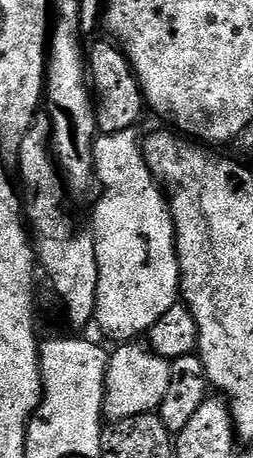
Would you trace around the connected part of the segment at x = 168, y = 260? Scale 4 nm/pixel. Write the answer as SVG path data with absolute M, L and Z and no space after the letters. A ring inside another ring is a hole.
M136 129L115 132L114 134L101 134L93 144L93 161L95 163L95 178L101 182L101 199L97 202L97 207L93 210L93 226L91 233L95 242L95 256L99 264L99 288L97 289L97 313L95 315L96 325L101 325L101 330L105 334L110 334L114 338L114 343L125 344L148 332L152 326L167 313L172 306L178 305L181 294L181 260L177 257L177 227L173 224L173 212L170 199L166 191L159 185L158 179L154 178L153 171L150 170L142 143L137 142Z

